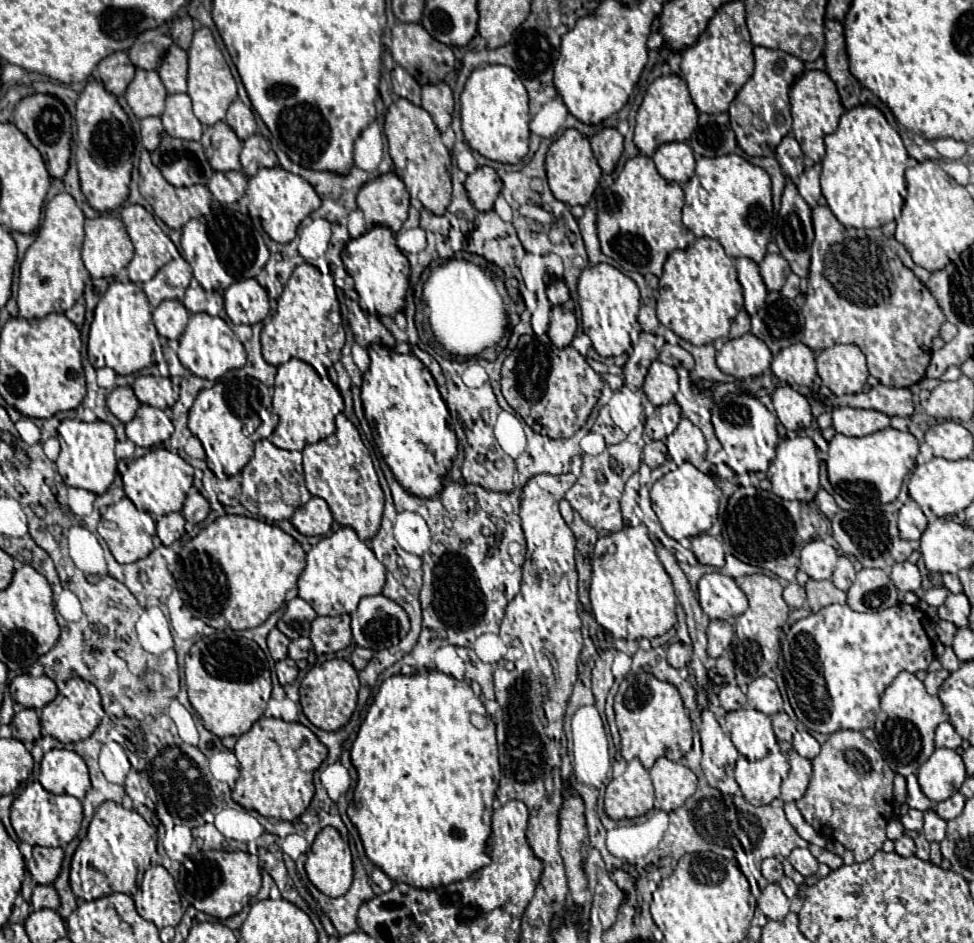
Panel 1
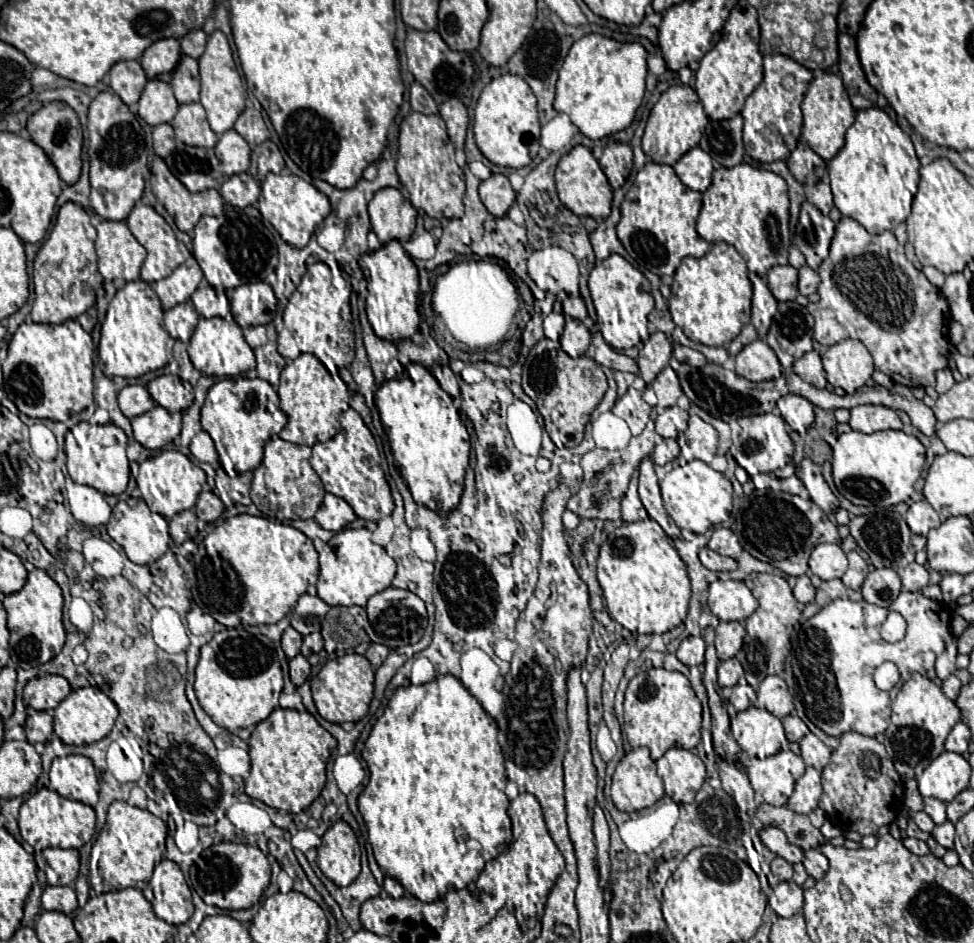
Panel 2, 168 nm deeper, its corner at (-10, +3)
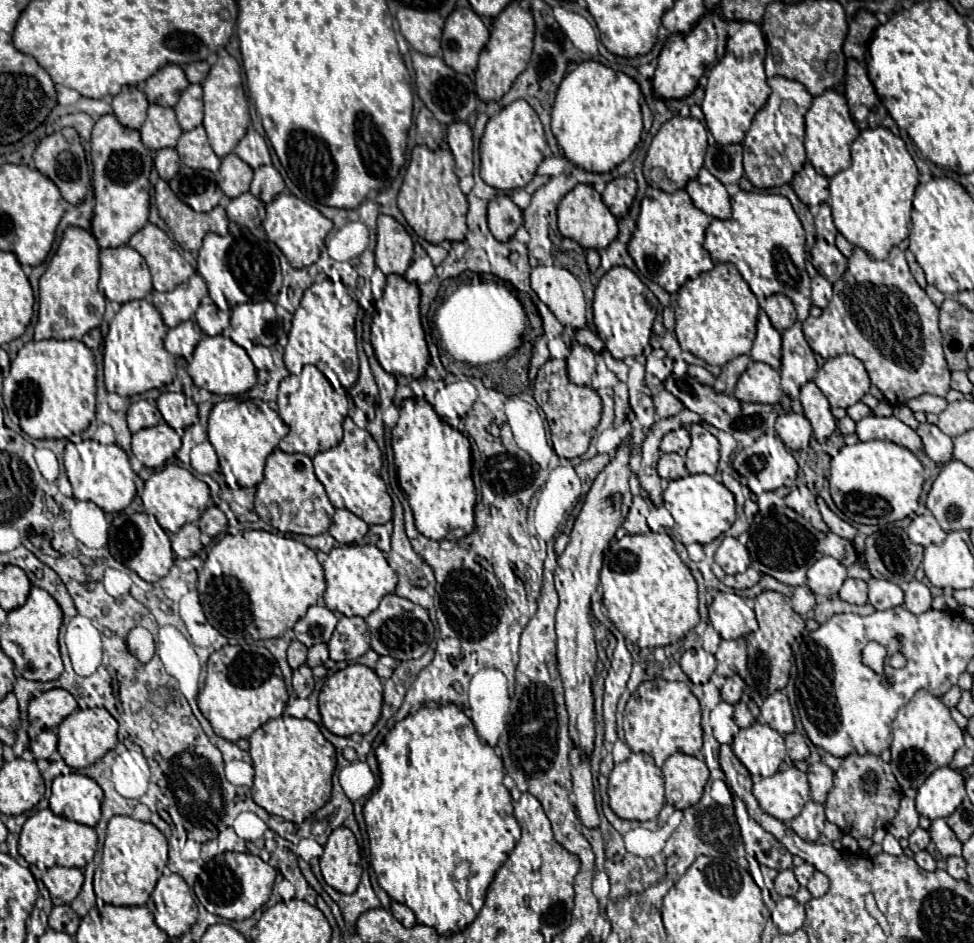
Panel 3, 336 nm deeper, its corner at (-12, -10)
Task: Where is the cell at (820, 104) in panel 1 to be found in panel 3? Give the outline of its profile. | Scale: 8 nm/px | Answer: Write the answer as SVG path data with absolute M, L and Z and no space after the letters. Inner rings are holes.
M826 90L820 96L814 98L810 110L806 112L806 154L812 162L814 170L826 178L838 174L840 170L846 170L850 166L850 144L860 134L856 122L850 116L848 102L844 94L836 90Z

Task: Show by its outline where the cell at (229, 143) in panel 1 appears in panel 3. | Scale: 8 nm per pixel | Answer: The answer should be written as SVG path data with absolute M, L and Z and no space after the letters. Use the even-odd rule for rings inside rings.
M228 154L220 164L220 188L226 196L234 198L248 192L252 182L252 168L238 158L236 154Z

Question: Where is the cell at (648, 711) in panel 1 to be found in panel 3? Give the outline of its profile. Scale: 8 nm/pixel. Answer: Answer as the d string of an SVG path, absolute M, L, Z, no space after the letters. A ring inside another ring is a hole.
M662 678L646 680L630 696L624 710L624 734L632 752L644 752L654 758L660 768L664 760L676 752L696 756L702 750L700 704L684 682L668 682Z

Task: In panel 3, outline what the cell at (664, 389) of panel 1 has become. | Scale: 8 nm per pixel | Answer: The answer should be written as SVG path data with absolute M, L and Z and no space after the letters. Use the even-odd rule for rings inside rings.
M664 386L652 390L652 400L654 400L656 415L660 419L670 418L670 416L678 414L678 412L684 408L684 404L682 404L674 394L670 394L668 390L664 390Z

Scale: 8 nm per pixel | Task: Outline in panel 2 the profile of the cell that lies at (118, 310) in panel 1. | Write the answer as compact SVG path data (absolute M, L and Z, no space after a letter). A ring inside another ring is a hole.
M130 281L114 295L112 303L108 305L98 343L98 355L106 377L142 377L148 371L168 365L166 343L170 335L162 327L162 317L164 309L158 301L158 295L146 281Z

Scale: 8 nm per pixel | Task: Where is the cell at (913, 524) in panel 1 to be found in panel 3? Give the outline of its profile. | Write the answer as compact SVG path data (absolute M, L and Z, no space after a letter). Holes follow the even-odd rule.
M922 514L916 516L910 526L906 528L910 540L920 546L930 546L930 544L942 544L946 538L946 532L940 528L936 518L932 514Z

